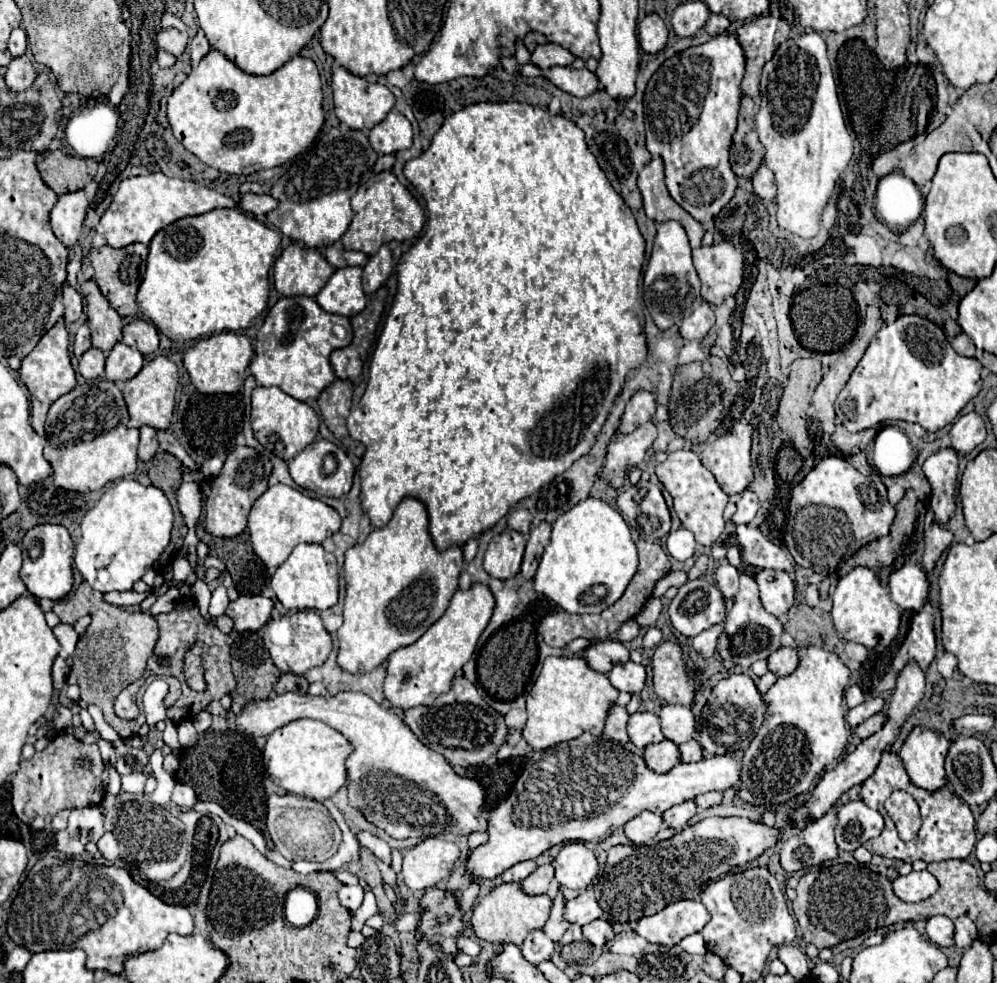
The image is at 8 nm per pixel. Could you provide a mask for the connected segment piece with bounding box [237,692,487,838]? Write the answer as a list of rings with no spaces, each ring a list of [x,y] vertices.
[[[285,692],[283,696],[247,704],[237,718],[237,730],[249,736],[269,736],[297,718],[321,720],[351,740],[355,752],[345,764],[349,802],[389,836],[425,838],[487,830],[487,820],[477,818],[485,802],[483,786],[471,778],[457,776],[441,754],[421,744],[399,716],[387,712],[367,694],[339,692],[337,696],[297,696],[295,692]]]

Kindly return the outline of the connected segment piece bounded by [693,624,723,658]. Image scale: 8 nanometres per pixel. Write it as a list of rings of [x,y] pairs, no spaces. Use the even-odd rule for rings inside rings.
[[[717,624],[717,626],[713,626],[713,628],[701,632],[701,634],[697,634],[697,636],[693,638],[693,648],[695,648],[701,656],[713,658],[713,654],[715,654],[715,642],[717,642],[717,638],[719,638],[719,634],[721,634],[721,626],[723,626],[723,624]]]

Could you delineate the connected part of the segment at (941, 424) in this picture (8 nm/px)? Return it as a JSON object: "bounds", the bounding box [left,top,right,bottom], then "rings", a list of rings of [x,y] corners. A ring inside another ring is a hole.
{"bounds":[835,316,981,432],"rings":[[[899,316],[875,334],[849,382],[839,392],[835,410],[849,432],[861,432],[885,420],[917,422],[927,432],[937,432],[951,424],[979,390],[981,364],[975,358],[959,356],[943,330],[931,320]]]}

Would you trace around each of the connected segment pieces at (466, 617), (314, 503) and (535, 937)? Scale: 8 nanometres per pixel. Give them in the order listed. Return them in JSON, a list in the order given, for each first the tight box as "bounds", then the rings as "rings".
[{"bounds":[383,584,495,708],"rings":[[[473,584],[469,590],[457,590],[445,614],[413,644],[389,654],[387,678],[383,684],[385,698],[401,708],[433,704],[433,700],[449,690],[457,670],[471,660],[475,644],[487,628],[495,610],[495,596],[487,584]]]},{"bounds":[247,484,341,568],"rings":[[[277,484],[267,488],[267,492],[255,500],[249,512],[247,534],[255,554],[263,560],[263,564],[267,568],[279,568],[297,544],[321,544],[325,538],[331,538],[339,526],[341,518],[331,506],[317,498],[309,498],[291,486]]]},{"bounds":[521,930,555,966],"rings":[[[537,930],[537,932],[529,932],[529,936],[525,938],[525,942],[521,946],[521,952],[527,962],[537,966],[543,960],[551,960],[551,956],[555,952],[555,944],[541,930]]]}]

